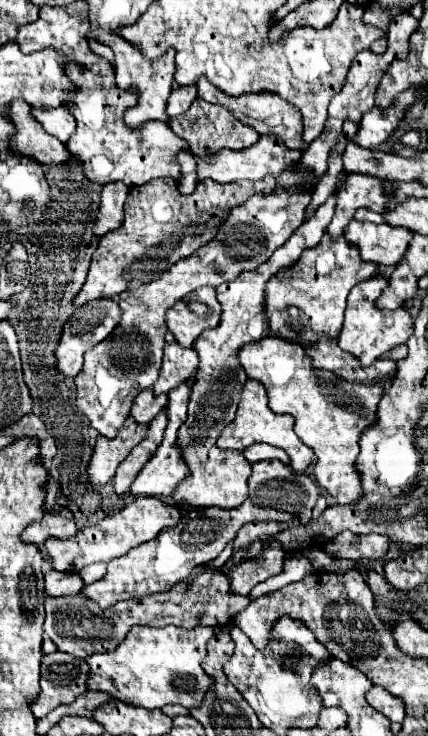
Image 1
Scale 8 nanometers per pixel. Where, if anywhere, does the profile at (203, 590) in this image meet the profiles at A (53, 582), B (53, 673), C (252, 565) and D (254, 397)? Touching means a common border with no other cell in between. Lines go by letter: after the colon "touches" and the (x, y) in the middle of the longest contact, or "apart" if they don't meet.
A: touches (62, 595)
B: touches (70, 654)
C: touches (228, 588)
D: apart

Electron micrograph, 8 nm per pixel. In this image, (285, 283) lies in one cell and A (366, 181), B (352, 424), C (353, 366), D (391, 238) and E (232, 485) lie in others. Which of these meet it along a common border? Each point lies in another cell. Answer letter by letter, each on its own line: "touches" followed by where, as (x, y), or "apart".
A: touches (332, 237)
B: touches (283, 338)
C: touches (321, 336)
D: touches (358, 252)
E: touches (276, 275)

